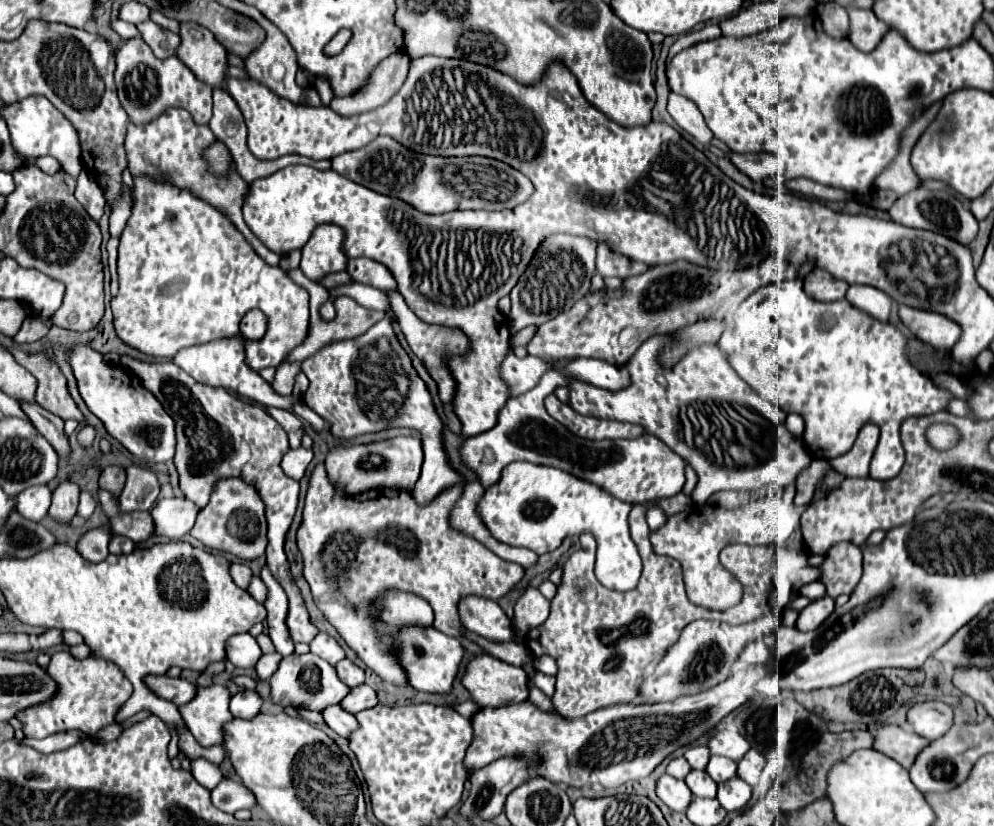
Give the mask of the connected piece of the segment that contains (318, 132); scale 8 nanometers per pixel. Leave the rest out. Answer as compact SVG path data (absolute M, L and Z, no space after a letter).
M409 72L409 78L405 80L405 84L401 86L401 90L383 106L357 114L357 116L339 116L337 112L333 112L329 106L301 106L301 104L293 104L281 96L277 96L275 92L271 92L267 86L257 84L257 80L253 78L227 78L225 86L227 92L233 96L233 100L239 104L243 118L247 122L247 130L249 130L249 150L261 158L261 160L275 160L279 156L285 154L301 154L313 160L331 160L343 152L351 152L351 150L359 150L363 146L367 146L371 140L375 140L377 136L385 134L391 136L393 140L405 144L403 132L405 132L405 106L407 100L411 98L411 92L415 90L415 84L421 80L425 72Z

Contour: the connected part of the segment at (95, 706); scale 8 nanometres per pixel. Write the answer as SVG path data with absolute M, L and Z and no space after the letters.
M59 650L51 656L47 672L57 682L59 690L47 704L29 708L17 716L23 722L23 732L27 738L47 738L69 730L81 730L95 736L101 728L115 722L115 712L133 692L133 686L129 686L125 674L121 674L113 662L105 662L105 658L89 656L85 660L77 660L67 650Z

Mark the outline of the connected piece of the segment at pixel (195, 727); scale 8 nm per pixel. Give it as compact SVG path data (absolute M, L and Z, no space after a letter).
M197 684L193 702L179 706L179 714L201 746L213 746L223 742L223 724L233 720L229 712L229 690L219 684L207 688Z

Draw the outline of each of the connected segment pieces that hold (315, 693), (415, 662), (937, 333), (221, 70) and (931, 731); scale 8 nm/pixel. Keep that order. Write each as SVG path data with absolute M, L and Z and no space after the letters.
M289 654L281 660L279 664L279 670L271 676L269 680L271 684L271 698L273 702L277 704L283 704L283 706L297 706L297 708L309 708L309 710L323 710L325 706L329 704L339 704L341 698L349 692L349 688L339 680L335 668L317 658L315 654Z
M399 626L395 628L393 642L391 642L391 654L401 662L401 668L405 670L409 678L409 686L421 692L437 692L445 694L451 690L451 684L455 680L457 668L463 658L463 646L457 638L441 634L433 626Z
M899 306L899 318L911 330L911 334L915 334L921 342L935 346L937 350L951 350L961 336L961 328L937 312Z
M181 22L179 26L181 44L177 48L177 58L205 84L223 86L227 52L215 40L215 36L197 26L197 22Z
M917 702L907 712L907 722L915 734L935 740L941 738L953 724L953 710L945 702Z

